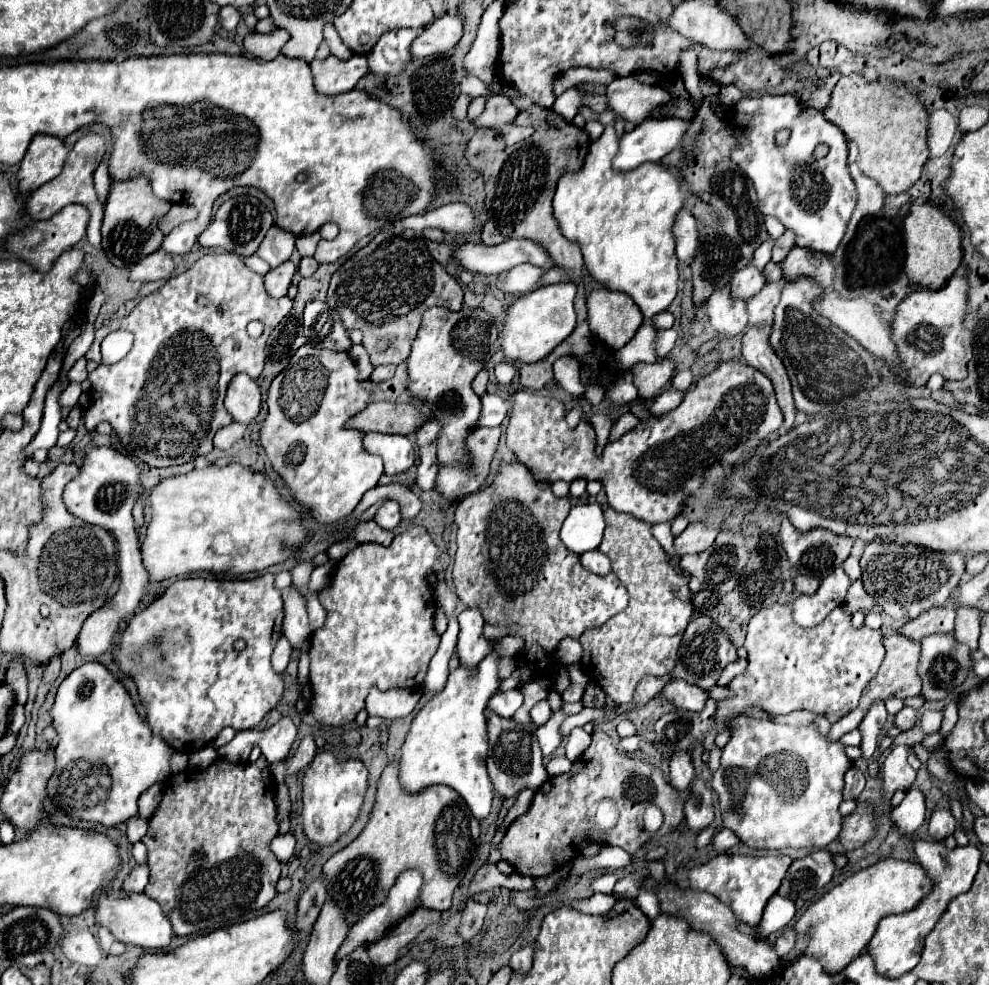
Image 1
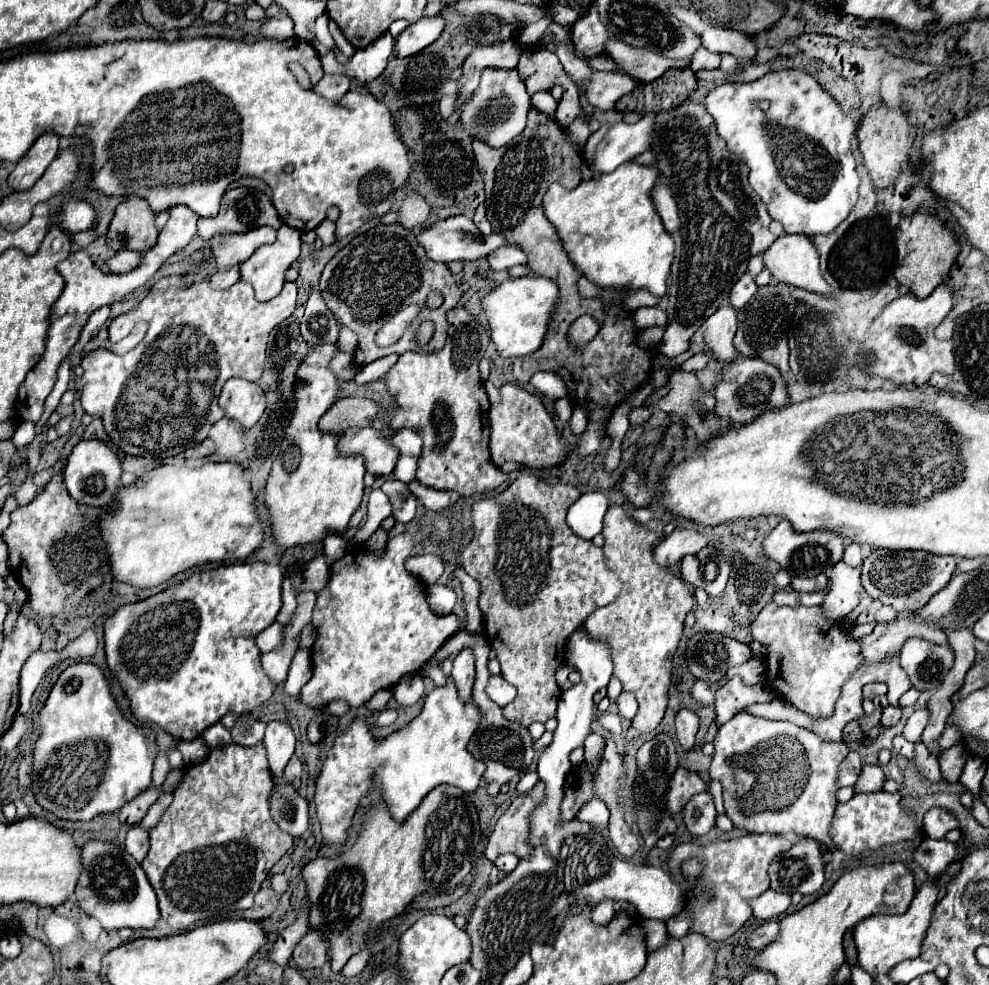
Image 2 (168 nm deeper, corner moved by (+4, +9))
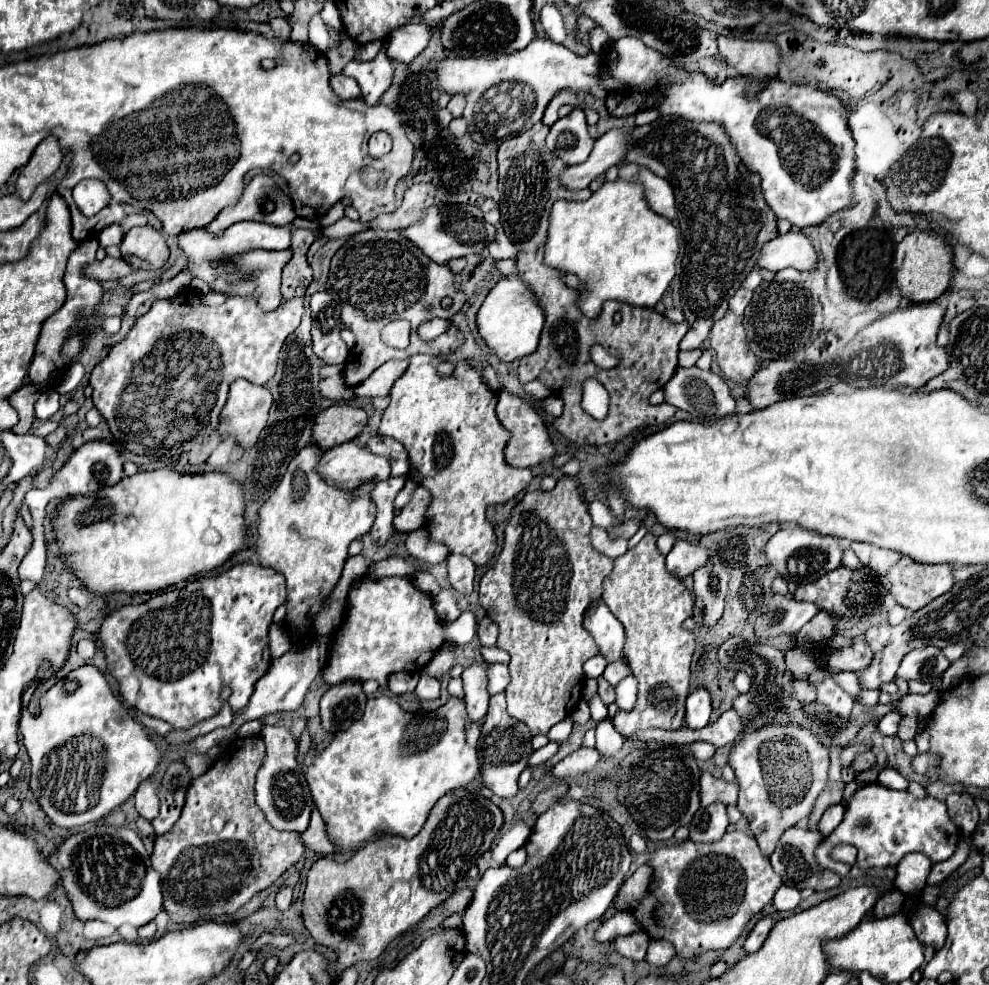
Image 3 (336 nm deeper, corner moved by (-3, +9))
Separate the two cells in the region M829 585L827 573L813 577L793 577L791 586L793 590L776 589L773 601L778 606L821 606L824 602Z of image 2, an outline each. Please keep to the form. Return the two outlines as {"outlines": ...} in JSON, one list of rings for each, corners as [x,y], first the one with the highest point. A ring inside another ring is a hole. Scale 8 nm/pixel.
{"outlines":[[[[827,573],[813,577],[793,577],[792,589],[801,593],[813,593],[828,590],[829,577]]],[[[776,589],[773,594],[773,601],[778,606],[789,606],[794,608],[795,606],[821,606],[824,602],[827,590],[813,593],[801,593],[795,590],[779,590]]]]}

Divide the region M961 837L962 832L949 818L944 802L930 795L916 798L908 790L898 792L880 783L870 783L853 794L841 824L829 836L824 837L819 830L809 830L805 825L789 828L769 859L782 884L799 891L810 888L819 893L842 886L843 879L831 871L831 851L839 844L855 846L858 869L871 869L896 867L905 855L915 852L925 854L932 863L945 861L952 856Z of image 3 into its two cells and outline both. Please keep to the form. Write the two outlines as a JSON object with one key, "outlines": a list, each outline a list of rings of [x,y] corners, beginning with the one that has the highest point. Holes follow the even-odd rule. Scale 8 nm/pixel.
{"outlines":[[[[870,783],[862,785],[860,791],[853,794],[853,799],[845,807],[841,824],[824,837],[816,848],[815,857],[822,869],[831,871],[833,848],[839,844],[850,844],[858,850],[858,869],[896,867],[905,855],[915,852],[925,854],[932,863],[937,863],[952,856],[961,837],[962,832],[949,818],[944,802],[930,795],[916,798],[908,790],[898,792],[880,783]]],[[[805,825],[789,828],[784,832],[783,836],[775,847],[775,851],[770,855],[770,863],[775,872],[779,874],[782,884],[796,888],[796,890],[811,889],[815,893],[837,890],[842,886],[843,879],[834,871],[822,869],[817,863],[815,852],[816,848],[823,842],[824,836],[817,829],[807,829]]]]}

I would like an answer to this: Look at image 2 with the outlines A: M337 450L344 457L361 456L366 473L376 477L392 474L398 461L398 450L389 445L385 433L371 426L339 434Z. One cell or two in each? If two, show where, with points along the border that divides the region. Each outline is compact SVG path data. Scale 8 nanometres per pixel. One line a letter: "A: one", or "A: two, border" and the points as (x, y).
A: one

